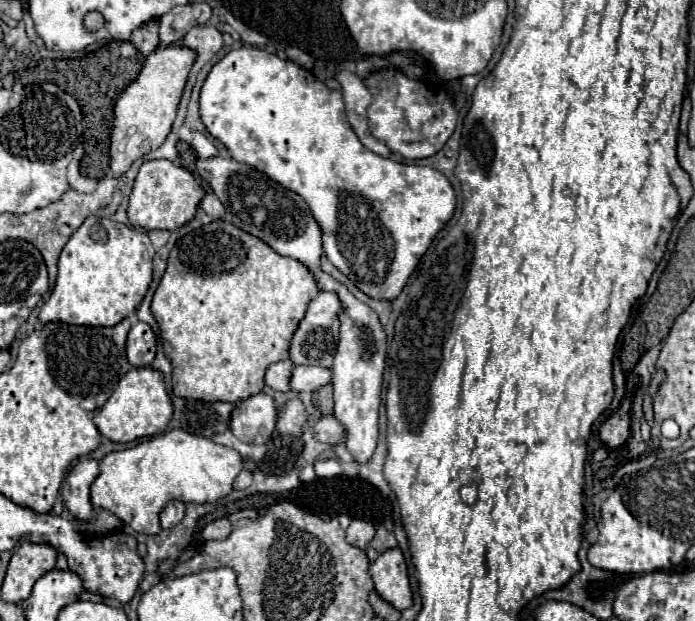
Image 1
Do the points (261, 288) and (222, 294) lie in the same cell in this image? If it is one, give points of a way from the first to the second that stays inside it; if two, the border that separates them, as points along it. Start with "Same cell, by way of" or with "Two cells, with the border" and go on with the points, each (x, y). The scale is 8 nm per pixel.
Same cell, by way of (238, 277)

